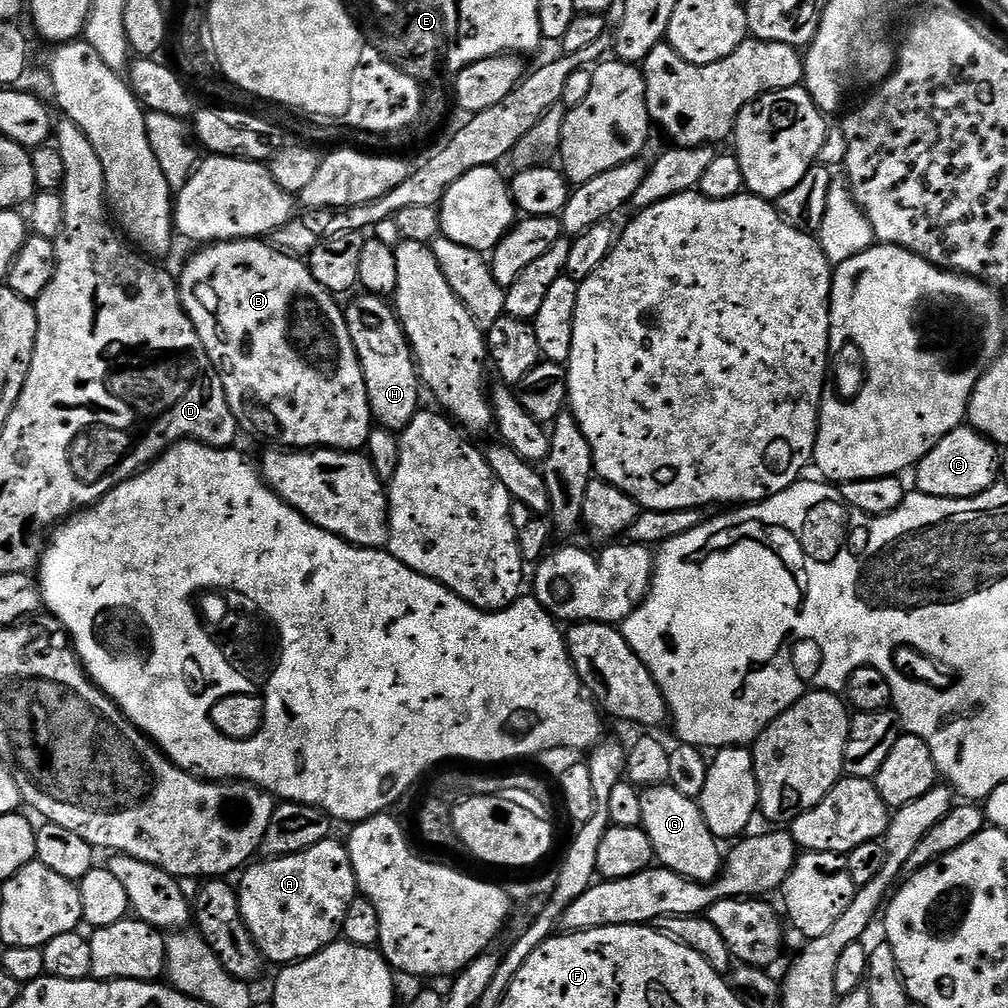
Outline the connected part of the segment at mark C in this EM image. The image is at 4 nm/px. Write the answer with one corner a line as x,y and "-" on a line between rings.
971,426
950,430
920,459
914,469
915,491
934,498
961,500
990,490
1001,479
1001,449

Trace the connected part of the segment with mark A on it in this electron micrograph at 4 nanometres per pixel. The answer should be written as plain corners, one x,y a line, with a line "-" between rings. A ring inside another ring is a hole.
329,838
298,854
261,861
261,864
253,863
243,869
238,895
242,918
265,961
272,963
273,960
276,966
287,966
318,954
328,944
337,943
346,922
346,910
350,910
350,902
358,898
356,875
347,847
341,841
339,844
336,838

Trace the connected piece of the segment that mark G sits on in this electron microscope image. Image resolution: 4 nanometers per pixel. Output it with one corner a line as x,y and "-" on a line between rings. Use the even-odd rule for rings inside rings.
670,783
645,788
641,791
640,797
642,827
650,838
653,850
656,851
656,860
672,872
685,876
687,880
711,884
722,867
721,845
710,826
706,826
706,818
702,818
699,803
685,794
680,794

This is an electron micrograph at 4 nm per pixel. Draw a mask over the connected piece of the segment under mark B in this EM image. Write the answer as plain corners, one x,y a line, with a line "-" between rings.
263,239
255,240
223,240
221,244
210,244
196,250
188,260
188,265
178,272
178,287
180,301
184,313
190,318
206,354
212,359
218,369
218,375
226,398
231,403
232,412
236,416
237,425
245,433
251,428
260,428
260,438
281,440
283,447
288,450
311,450
314,448
338,448
342,452
355,452
363,449
368,443
368,435
374,427
370,402
366,394
366,382
362,374
362,366
358,362
358,354
354,350
354,342
350,338
350,330
346,326
344,308
336,305
337,297
314,278
314,274
301,257
281,252
271,243

